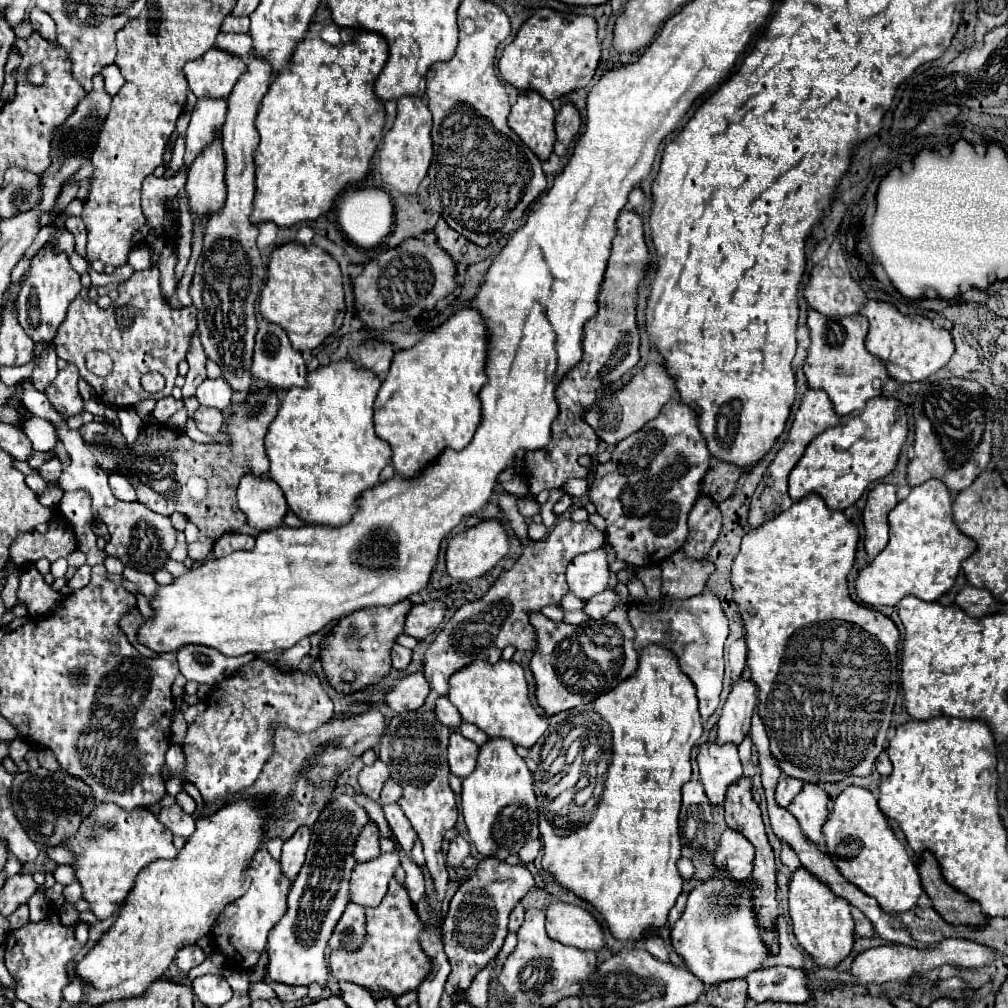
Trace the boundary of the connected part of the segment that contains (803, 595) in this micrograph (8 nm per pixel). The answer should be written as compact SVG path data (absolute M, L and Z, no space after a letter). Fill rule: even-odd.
M808 494L800 502L794 502L790 510L782 512L774 520L766 522L764 526L750 530L742 538L742 548L740 554L736 556L730 572L732 588L734 588L734 602L738 604L738 612L744 620L744 630L746 630L746 644L748 644L748 668L750 668L750 678L758 688L758 714L766 726L768 738L770 738L770 754L778 760L780 770L790 776L798 778L808 784L822 784L822 782L840 782L848 776L868 776L874 768L874 762L878 754L886 746L886 732L890 728L890 718L892 718L892 708L894 700L900 690L900 672L898 672L898 640L900 632L894 626L890 618L886 618L882 612L868 610L866 606L856 604L848 596L848 572L854 564L856 556L856 544L858 544L858 528L844 516L844 512L834 512L828 510L824 500L818 494ZM747 606L756 608L756 614L750 615Z

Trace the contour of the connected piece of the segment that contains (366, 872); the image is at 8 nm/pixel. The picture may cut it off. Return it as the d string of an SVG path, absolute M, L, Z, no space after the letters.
M388 852L378 858L358 864L352 870L352 898L350 902L358 906L378 906L388 890L388 882L394 876L394 870L400 866L398 854Z

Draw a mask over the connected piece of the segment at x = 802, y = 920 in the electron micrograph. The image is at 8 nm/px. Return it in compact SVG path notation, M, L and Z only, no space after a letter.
M798 868L790 876L788 904L798 944L810 954L816 966L836 968L854 946L854 918L850 914L850 904L844 902L844 898L832 894L828 886L812 878L812 874L808 874L808 870L802 868Z

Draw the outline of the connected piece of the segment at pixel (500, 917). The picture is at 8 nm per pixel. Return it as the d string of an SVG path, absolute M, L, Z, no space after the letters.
M484 858L478 868L460 884L442 924L444 950L452 966L452 972L446 980L446 992L452 994L458 988L468 990L476 974L494 960L508 934L508 916L530 888L534 888L532 874L524 864L512 866L496 858Z

